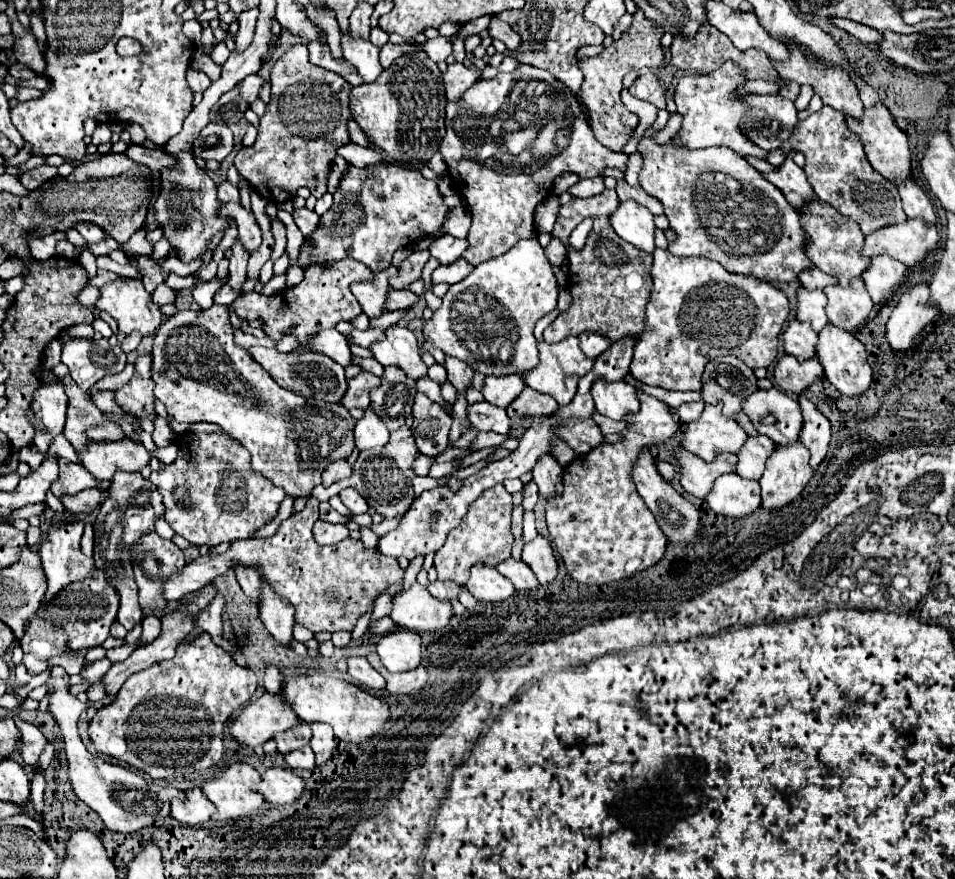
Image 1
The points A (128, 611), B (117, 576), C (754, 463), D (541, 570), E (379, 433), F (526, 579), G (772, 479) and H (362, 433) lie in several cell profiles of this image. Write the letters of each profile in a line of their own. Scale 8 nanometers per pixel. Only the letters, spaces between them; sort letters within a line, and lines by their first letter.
A B
C
D
E H
F
G

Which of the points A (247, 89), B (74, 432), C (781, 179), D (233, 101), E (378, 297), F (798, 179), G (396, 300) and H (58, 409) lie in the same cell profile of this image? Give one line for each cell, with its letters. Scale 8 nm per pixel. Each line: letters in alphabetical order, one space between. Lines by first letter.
A
B
C F
D
E
G
H

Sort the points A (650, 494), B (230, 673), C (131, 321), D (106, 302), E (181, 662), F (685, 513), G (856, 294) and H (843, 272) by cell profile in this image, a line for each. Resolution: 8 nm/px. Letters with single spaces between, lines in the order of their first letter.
A F
B E
C D
G
H

